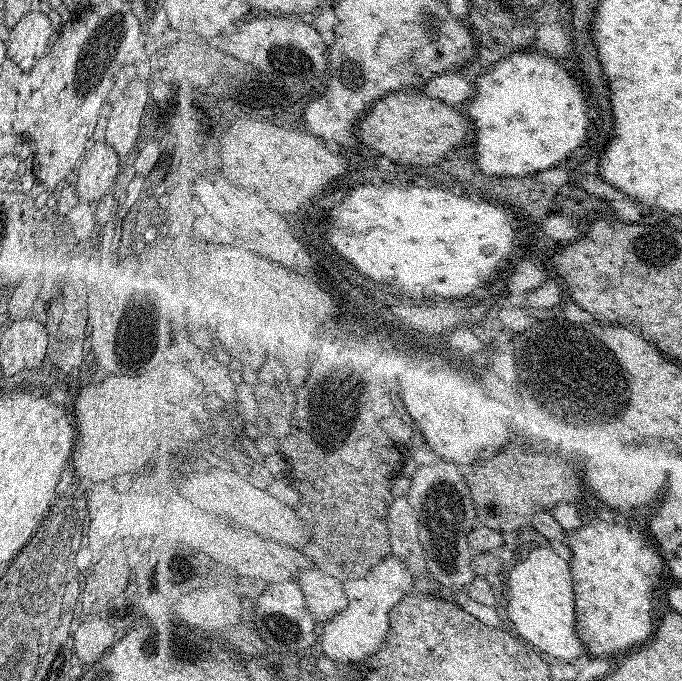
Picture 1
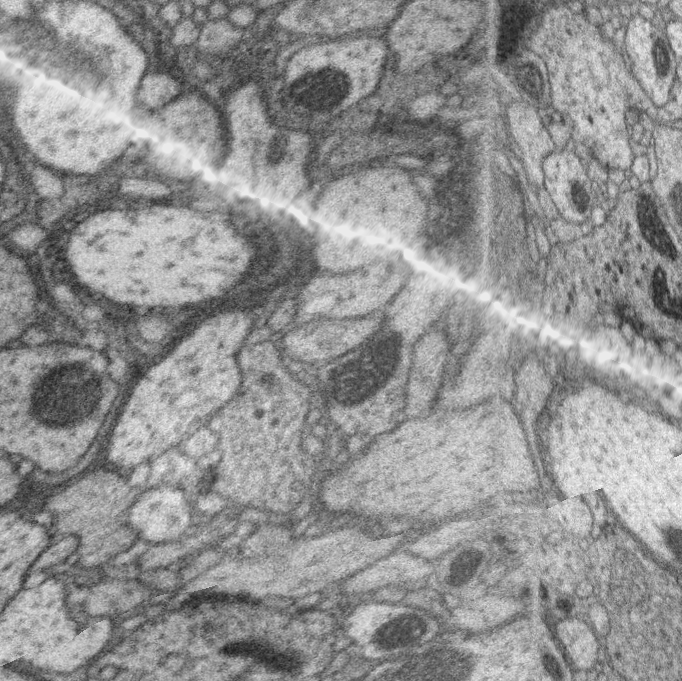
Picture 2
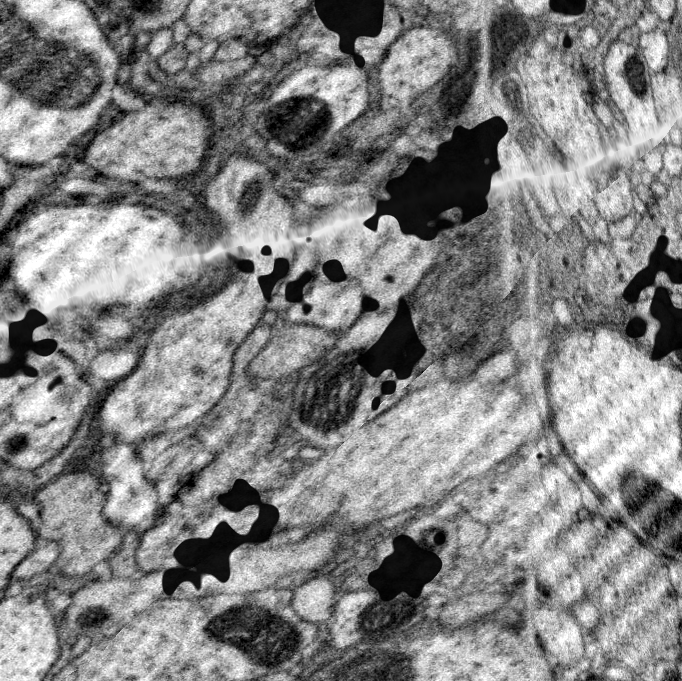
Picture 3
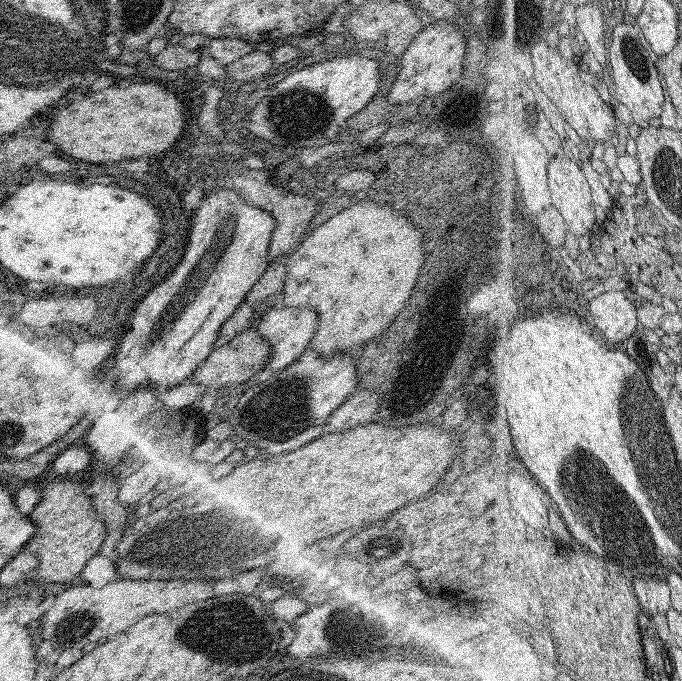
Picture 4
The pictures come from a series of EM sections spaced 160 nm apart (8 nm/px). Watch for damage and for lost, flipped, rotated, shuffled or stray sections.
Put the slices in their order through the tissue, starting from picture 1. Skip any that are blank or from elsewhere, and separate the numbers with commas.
1, 2, 3, 4

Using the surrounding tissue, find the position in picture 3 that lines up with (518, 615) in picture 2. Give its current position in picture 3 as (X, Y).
(511, 603)

